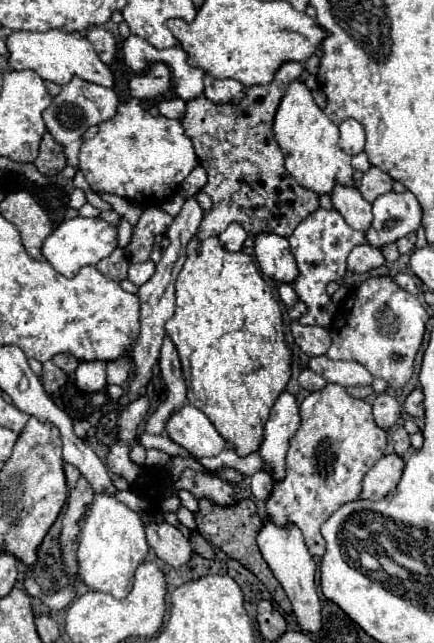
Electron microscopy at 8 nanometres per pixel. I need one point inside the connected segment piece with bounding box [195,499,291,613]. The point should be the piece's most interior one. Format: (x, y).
(233, 529)

